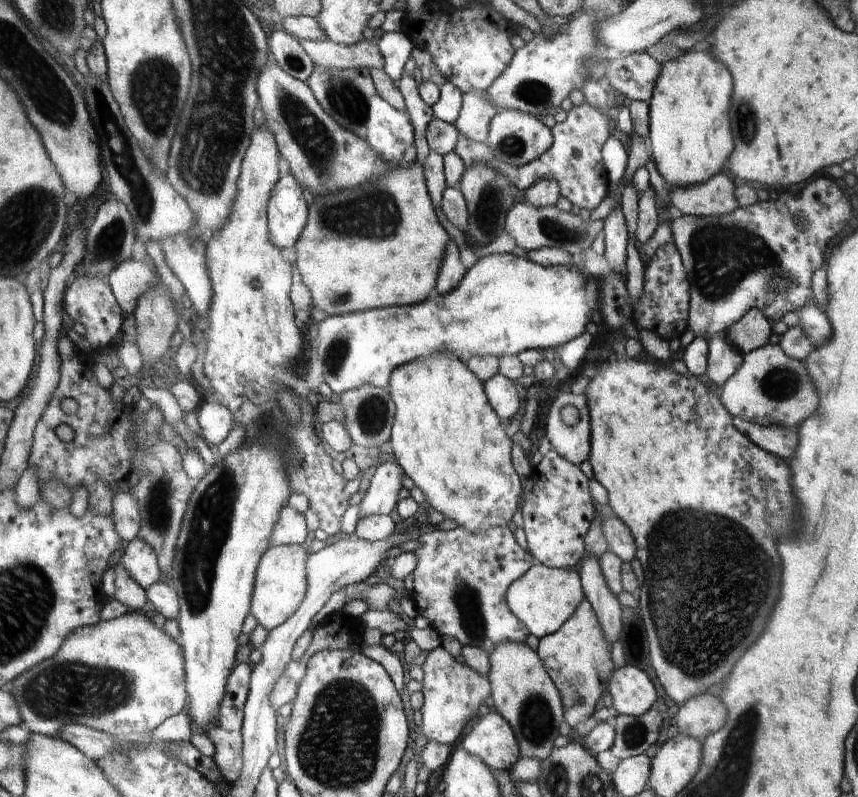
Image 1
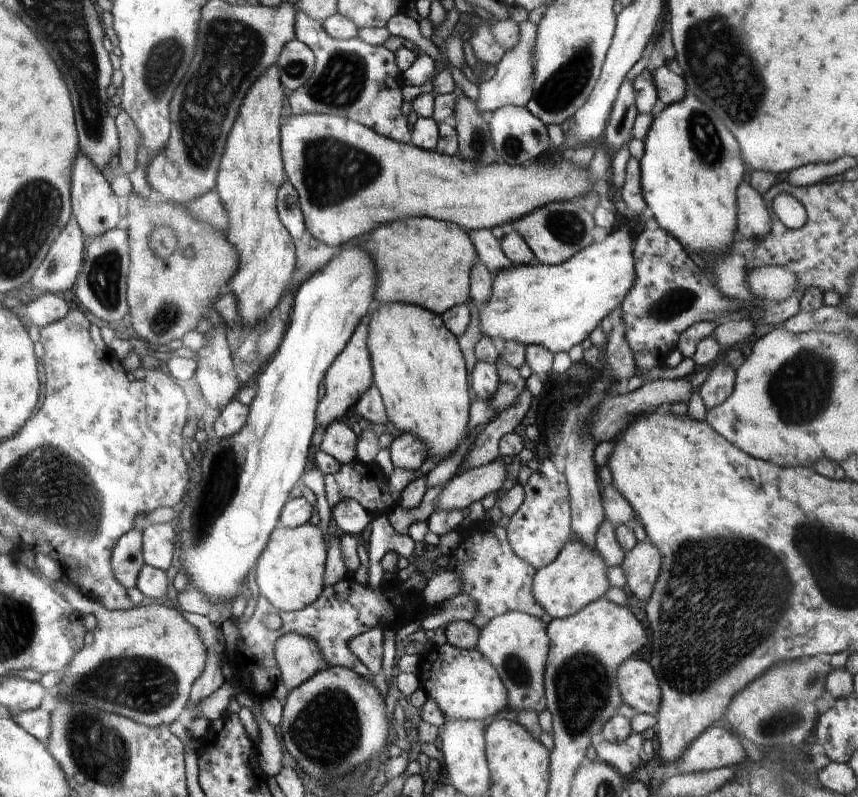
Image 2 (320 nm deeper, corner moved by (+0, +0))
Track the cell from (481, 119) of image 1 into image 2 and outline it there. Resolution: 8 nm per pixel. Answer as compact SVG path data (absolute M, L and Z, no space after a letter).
M529 20L518 25L518 46L512 46L510 52L505 52L501 63L496 65L494 76L486 81L478 84L480 89L479 97L476 101L478 108L482 112L489 111L493 113L504 106L516 106L525 108L528 102L533 98L533 77L534 77L534 58L532 58L532 50L534 50L534 40L536 40L536 24L532 24Z

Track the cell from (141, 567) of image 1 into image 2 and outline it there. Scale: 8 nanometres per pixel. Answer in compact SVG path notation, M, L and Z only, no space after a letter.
M166 524L148 525L142 534L142 554L145 564L166 571L176 558L177 530Z

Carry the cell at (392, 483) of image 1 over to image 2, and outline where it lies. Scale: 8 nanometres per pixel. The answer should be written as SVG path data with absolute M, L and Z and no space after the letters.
M402 434L389 447L394 468L416 471L428 457L428 450L422 440L412 434Z

